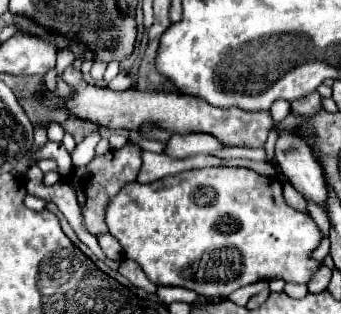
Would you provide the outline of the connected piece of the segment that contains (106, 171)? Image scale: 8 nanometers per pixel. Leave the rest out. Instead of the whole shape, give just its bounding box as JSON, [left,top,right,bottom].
[67,142,141,236]

